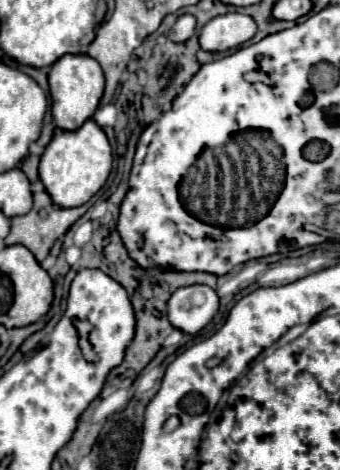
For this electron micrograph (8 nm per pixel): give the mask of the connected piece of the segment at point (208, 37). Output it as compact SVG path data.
M227 12L223 16L215 16L201 28L199 44L209 52L225 52L247 40L251 40L257 32L257 24L251 16L239 12Z

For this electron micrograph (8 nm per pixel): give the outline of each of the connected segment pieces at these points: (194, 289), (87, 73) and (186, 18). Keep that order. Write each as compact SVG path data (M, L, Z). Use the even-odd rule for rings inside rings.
M193 284L176 290L167 303L167 317L172 326L197 334L205 328L219 308L219 296L213 288Z
M85 54L61 56L49 72L49 92L51 92L51 100L53 100L51 112L53 112L55 124L61 130L81 128L83 122L89 120L93 116L93 112L97 110L99 100L103 96L103 88L105 88L103 70L97 60L93 60L91 56L85 56Z
M191 14L179 16L179 20L169 30L169 38L173 42L187 42L195 34L195 18Z

